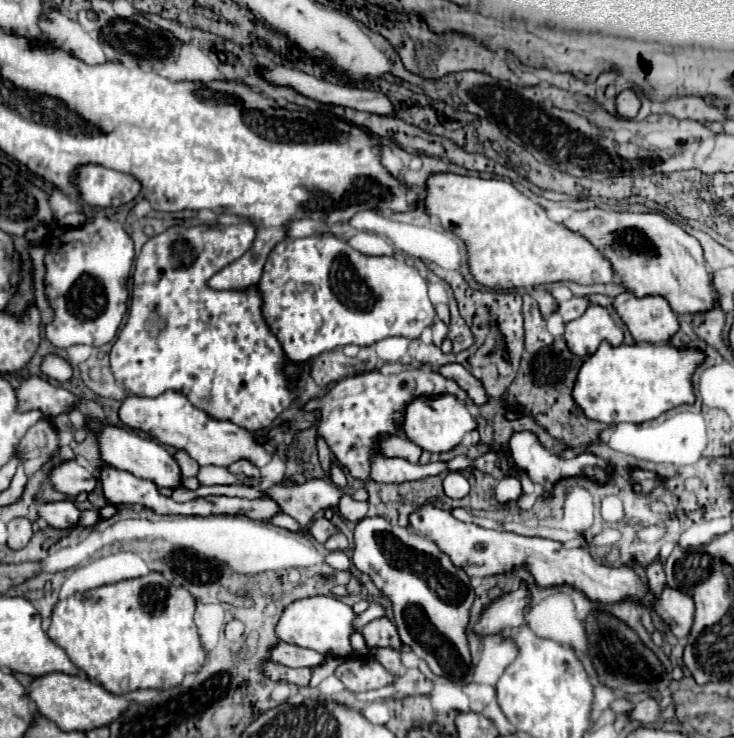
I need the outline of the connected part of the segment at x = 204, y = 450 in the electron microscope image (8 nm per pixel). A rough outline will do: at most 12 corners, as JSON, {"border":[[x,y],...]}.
{"border":[[128,394],[120,420],[200,466],[270,454],[250,432],[214,420],[184,394]]}

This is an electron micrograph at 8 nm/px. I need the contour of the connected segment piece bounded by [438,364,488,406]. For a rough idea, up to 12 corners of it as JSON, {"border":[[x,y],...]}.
{"border":[[460,364],[442,366],[446,378],[454,380],[476,406],[488,402],[482,382]]}

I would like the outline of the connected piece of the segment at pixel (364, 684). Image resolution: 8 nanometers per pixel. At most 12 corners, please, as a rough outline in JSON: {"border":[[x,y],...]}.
{"border":[[350,656],[336,676],[350,692],[394,682],[378,660]]}

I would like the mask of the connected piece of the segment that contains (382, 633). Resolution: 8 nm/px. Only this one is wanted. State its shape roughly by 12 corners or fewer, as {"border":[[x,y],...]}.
{"border":[[376,618],[362,628],[368,648],[388,646],[410,650],[400,642],[388,618]]}

